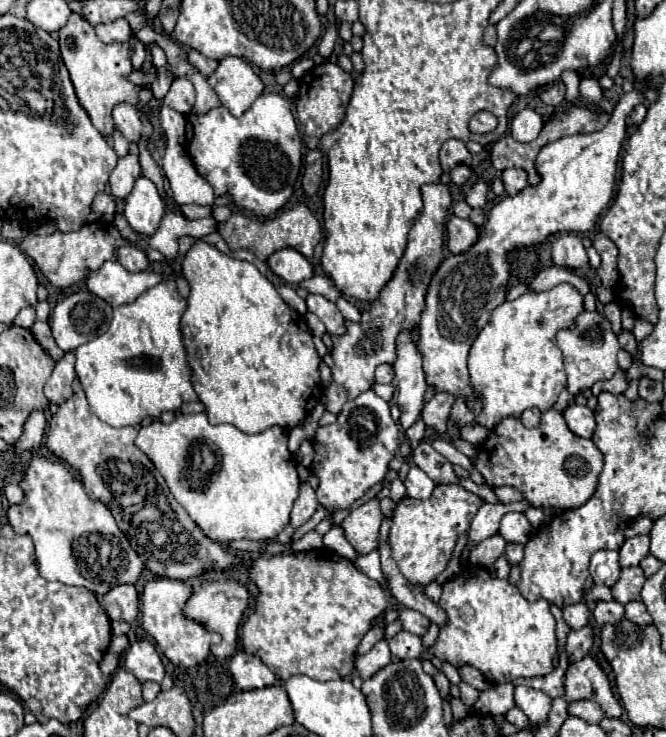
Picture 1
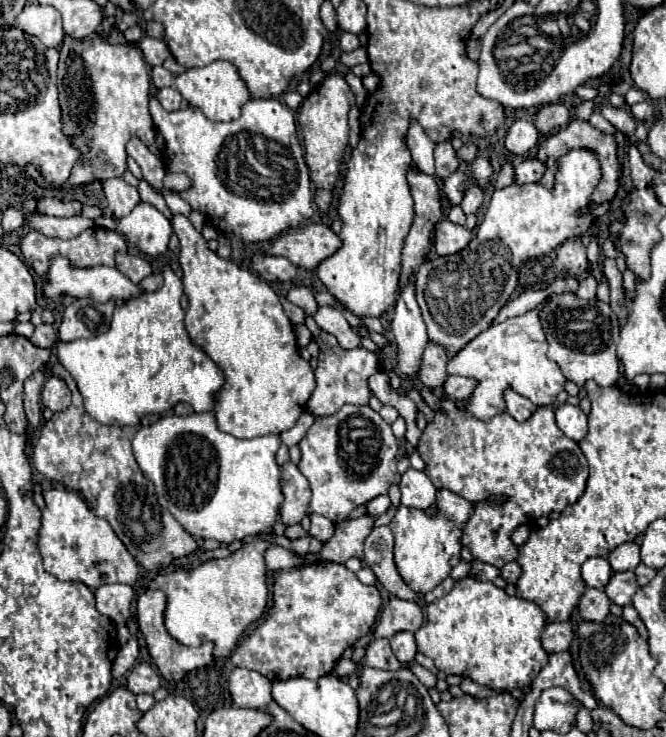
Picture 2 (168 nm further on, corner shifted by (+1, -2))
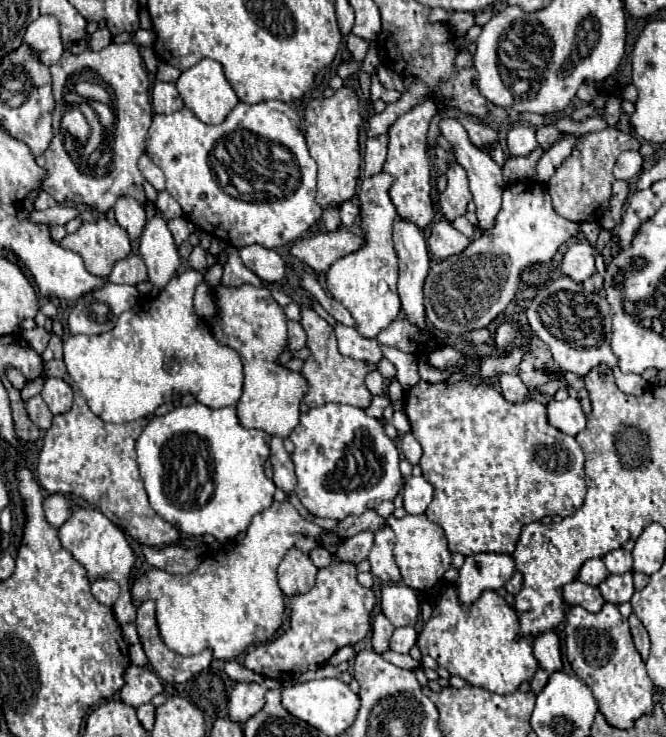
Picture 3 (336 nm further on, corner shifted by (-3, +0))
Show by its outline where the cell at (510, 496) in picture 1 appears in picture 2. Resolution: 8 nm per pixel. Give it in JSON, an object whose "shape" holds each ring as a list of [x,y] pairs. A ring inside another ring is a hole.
{"shape":[[[437,491],[437,505],[439,513],[429,517],[421,509],[409,509],[399,507],[389,523],[389,529],[395,537],[395,565],[403,581],[415,591],[415,593],[429,593],[433,591],[443,579],[449,577],[451,569],[461,561],[461,527],[467,523],[473,505],[465,501],[463,497],[451,493],[451,491]]]}

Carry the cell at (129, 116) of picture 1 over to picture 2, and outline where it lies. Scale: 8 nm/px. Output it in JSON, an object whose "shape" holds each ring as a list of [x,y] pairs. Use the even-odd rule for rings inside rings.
{"shape":[[[137,137],[129,141],[127,153],[129,153],[129,157],[133,157],[137,161],[137,165],[141,167],[143,179],[151,185],[151,189],[157,191],[157,193],[167,195],[167,189],[163,185],[163,177],[165,177],[163,161],[157,155],[153,155]]]}

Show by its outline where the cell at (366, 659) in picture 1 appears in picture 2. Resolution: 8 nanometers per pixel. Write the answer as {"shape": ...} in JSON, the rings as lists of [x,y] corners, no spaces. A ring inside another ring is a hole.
{"shape":[[[375,639],[375,641],[371,641],[369,647],[367,647],[363,663],[369,665],[369,667],[375,667],[375,669],[391,669],[391,671],[405,667],[405,663],[397,661],[397,657],[393,655],[389,639]]]}

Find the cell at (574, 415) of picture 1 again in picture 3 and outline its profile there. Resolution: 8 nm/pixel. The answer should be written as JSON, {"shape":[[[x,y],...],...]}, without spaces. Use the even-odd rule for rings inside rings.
{"shape":[[[569,397],[565,401],[549,401],[547,403],[547,419],[555,429],[559,429],[571,437],[575,437],[587,425],[587,419],[579,405],[579,399],[573,399],[573,397]]]}

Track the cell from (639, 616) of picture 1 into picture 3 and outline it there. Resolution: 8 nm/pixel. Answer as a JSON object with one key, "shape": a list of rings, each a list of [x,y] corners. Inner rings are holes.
{"shape":[[[635,615],[629,617],[629,625],[631,625],[631,633],[633,633],[633,641],[635,641],[637,651],[641,653],[643,659],[647,659],[647,655],[649,655],[649,635],[647,635],[645,627],[641,625],[641,621]]]}

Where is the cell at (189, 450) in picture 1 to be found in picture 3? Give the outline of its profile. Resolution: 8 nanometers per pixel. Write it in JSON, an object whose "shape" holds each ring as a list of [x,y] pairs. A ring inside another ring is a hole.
{"shape":[[[193,403],[189,407],[177,407],[173,409],[171,413],[163,415],[163,417],[155,417],[147,423],[147,427],[143,429],[141,437],[137,439],[137,465],[139,465],[139,471],[141,471],[141,477],[145,481],[145,489],[147,489],[147,495],[149,495],[149,503],[151,507],[157,511],[157,515],[161,515],[165,521],[173,523],[181,533],[187,533],[187,535],[193,535],[193,537],[201,537],[205,533],[211,533],[217,541],[221,543],[229,543],[229,539],[235,539],[239,533],[245,533],[253,515],[261,513],[263,509],[267,509],[271,503],[273,503],[273,493],[275,493],[275,483],[271,479],[265,477],[265,461],[269,457],[269,451],[267,449],[267,437],[271,439],[271,435],[267,435],[265,431],[257,431],[257,429],[245,429],[239,425],[237,421],[237,413],[235,413],[235,407],[221,407],[221,409],[209,409],[201,403]]]}

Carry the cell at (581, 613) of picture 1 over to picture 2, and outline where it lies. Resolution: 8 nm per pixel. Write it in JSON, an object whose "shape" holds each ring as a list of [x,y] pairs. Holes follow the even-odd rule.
{"shape":[[[569,621],[551,623],[541,635],[541,645],[551,655],[551,653],[567,651],[571,645],[571,639],[573,639],[573,627]]]}

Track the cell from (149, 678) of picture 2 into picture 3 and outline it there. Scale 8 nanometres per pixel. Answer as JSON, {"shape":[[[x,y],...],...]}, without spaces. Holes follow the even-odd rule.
{"shape":[[[129,665],[123,679],[125,685],[121,689],[121,701],[125,701],[127,705],[137,707],[149,703],[157,693],[163,693],[163,685],[151,669]]]}

